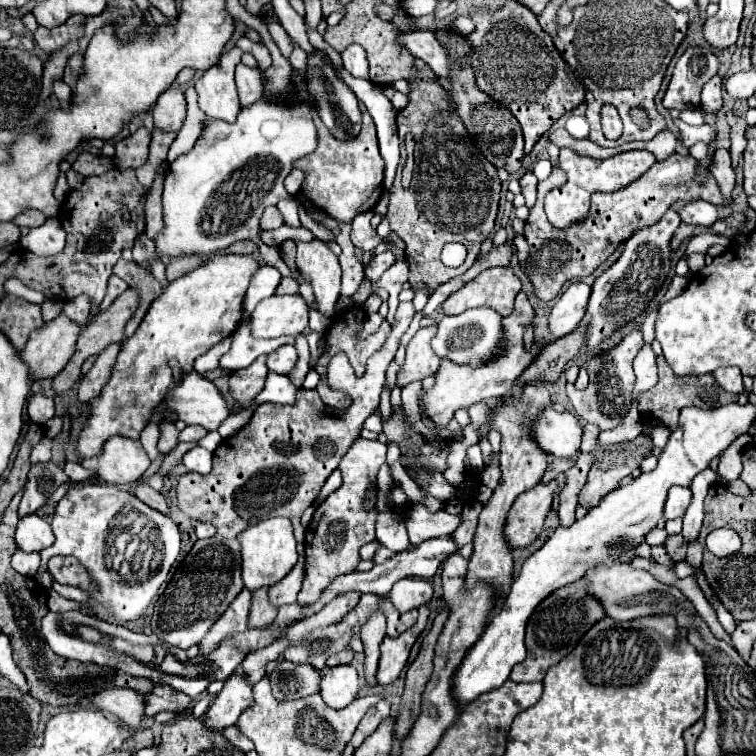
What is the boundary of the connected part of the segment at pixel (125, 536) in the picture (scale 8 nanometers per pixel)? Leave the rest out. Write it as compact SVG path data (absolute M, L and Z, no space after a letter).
M79 483L67 491L67 495L57 503L53 515L53 533L55 543L49 549L43 549L41 555L73 555L81 565L87 567L91 579L99 585L99 591L91 591L93 601L103 609L111 611L113 621L133 621L139 619L155 597L157 589L165 581L173 561L179 555L179 529L171 517L153 511L143 501L139 501L129 491L117 485L105 483Z

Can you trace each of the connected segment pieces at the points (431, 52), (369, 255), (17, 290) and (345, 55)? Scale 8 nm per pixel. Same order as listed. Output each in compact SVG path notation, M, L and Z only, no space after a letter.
M413 31L413 33L401 33L397 37L397 43L407 49L413 57L423 59L433 71L435 75L441 75L447 79L447 57L445 57L445 49L441 49L441 45L437 45L437 39L431 31Z
M367 211L367 213L357 215L357 217L353 219L353 223L351 223L351 241L353 241L353 245L355 245L357 249L363 251L361 263L363 263L365 269L369 267L369 263L371 263L371 259L373 259L373 249L383 241L383 239L377 235L377 231L371 227L371 223L369 223L371 217L373 217L373 213Z
M11 278L5 283L5 290L8 294L21 297L29 302L41 304L45 297L40 291L35 291L25 286L21 281Z
M357 43L349 45L345 51L341 51L341 59L343 59L343 67L353 75L353 77L361 77L361 79L369 79L369 67L367 67L367 57L365 57L365 49Z

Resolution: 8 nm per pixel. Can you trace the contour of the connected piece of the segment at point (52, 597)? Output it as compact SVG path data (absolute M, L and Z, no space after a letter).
M49 591L49 609L51 611L69 611L69 609L81 609L81 605L77 601L65 599L61 595L57 595L55 591Z

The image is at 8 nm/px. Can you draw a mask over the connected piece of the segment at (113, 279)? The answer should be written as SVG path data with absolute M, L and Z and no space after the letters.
M111 275L111 277L109 277L109 283L107 283L107 295L105 295L103 303L101 303L101 311L107 309L125 289L127 289L125 281L117 281L117 275Z

